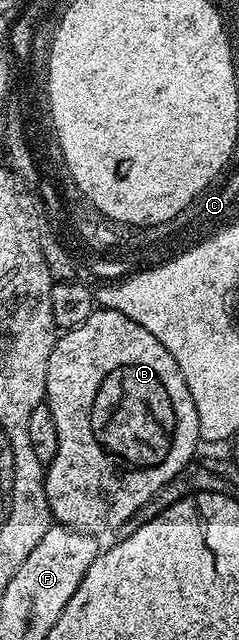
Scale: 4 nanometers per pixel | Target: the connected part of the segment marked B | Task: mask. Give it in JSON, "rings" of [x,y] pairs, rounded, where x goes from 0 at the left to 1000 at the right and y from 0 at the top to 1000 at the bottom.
{"rings":[[[397,483],[385,495],[368,495],[368,502],[351,502],[351,508],[247,522],[230,528],[218,558],[201,564],[184,628],[209,636],[218,658],[234,658],[234,689],[243,691],[234,714],[184,736],[192,788],[209,791],[213,806],[255,822],[305,825],[314,830],[414,833],[410,830],[444,830],[456,823],[506,827],[569,802],[569,795],[586,795],[586,789],[603,789],[603,783],[619,783],[619,777],[636,777],[653,770],[653,764],[669,764],[669,758],[715,752],[720,745],[803,723],[816,716],[808,714],[812,703],[824,702],[828,692],[837,694],[820,633],[803,627],[803,614],[787,614],[787,602],[770,595],[720,552],[703,552],[703,545],[686,545],[686,539],[669,539],[669,533],[653,533],[653,527],[636,527],[636,520],[619,520],[619,514],[603,514],[603,508],[552,502],[498,486]]]}

